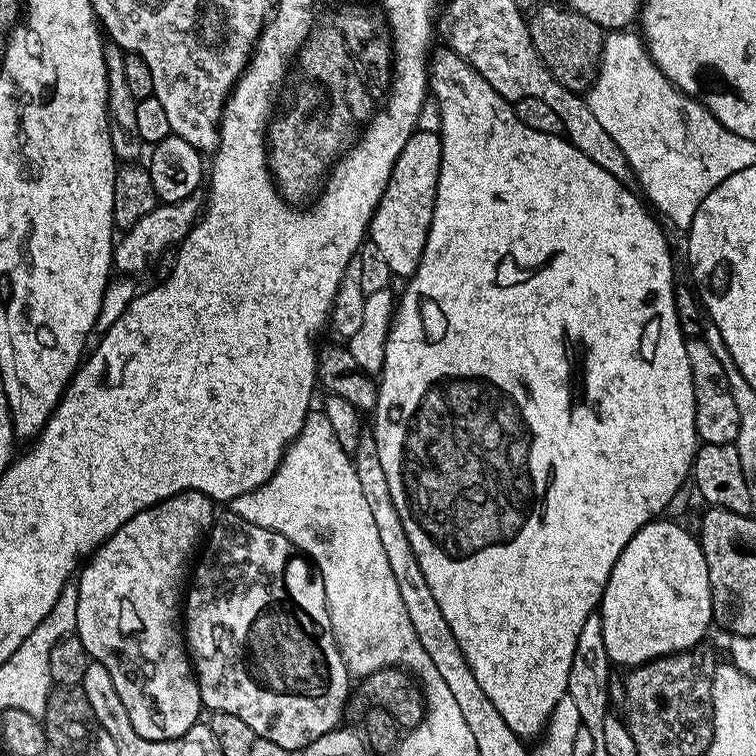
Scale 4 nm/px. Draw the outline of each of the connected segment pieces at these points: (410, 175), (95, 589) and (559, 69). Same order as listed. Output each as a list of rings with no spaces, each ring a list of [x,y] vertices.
[[[423,130],[413,132],[412,137],[402,146],[398,160],[394,162],[390,180],[386,182],[382,198],[368,223],[370,242],[378,246],[378,251],[384,256],[386,266],[390,266],[393,277],[407,278],[416,273],[434,214],[441,162],[442,146],[439,135]]]
[[[180,492],[154,505],[153,508],[144,508],[138,514],[134,514],[130,522],[122,525],[105,544],[100,545],[78,572],[78,618],[75,635],[80,637],[82,646],[86,646],[89,657],[95,663],[106,666],[106,670],[110,670],[110,678],[114,678],[114,690],[118,690],[118,698],[122,698],[122,706],[126,706],[126,714],[130,714],[130,726],[134,726],[136,733],[147,740],[176,740],[180,736],[185,736],[201,719],[200,687],[196,685],[196,673],[186,647],[186,632],[182,627],[182,601],[186,596],[186,581],[190,576],[190,565],[197,555],[202,534],[207,533],[214,523],[212,508],[214,508],[213,500],[201,492]]]
[[[560,4],[542,5],[527,21],[528,33],[532,36],[534,50],[550,70],[552,79],[572,92],[584,94],[596,79],[596,69],[604,52],[606,32],[600,25],[590,22],[590,18]]]

